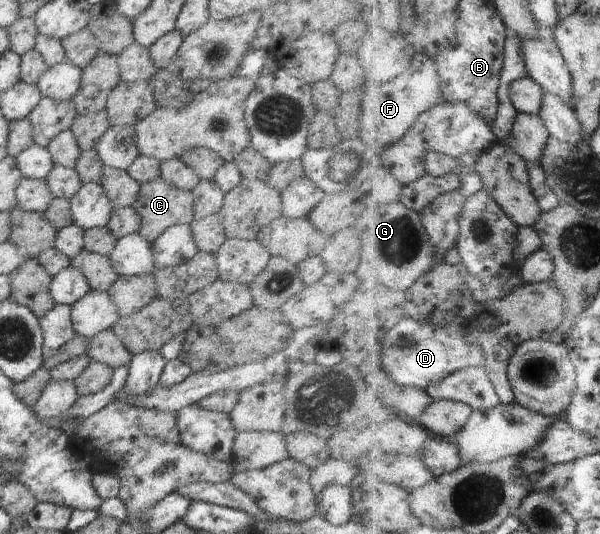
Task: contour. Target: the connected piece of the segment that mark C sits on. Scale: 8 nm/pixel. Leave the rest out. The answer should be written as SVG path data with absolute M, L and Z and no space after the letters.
M162 177L142 183L131 208L142 220L139 234L152 244L170 226L195 220L193 192L174 188Z

